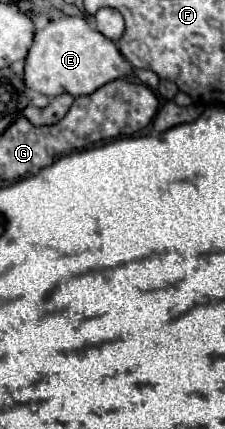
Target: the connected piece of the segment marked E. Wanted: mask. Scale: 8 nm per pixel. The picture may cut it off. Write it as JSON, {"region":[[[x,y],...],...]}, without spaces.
{"region":[[[63,16],[35,32],[33,44],[25,58],[23,82],[29,90],[41,92],[51,98],[65,92],[73,96],[87,96],[103,84],[131,72],[131,64],[121,56],[115,42],[93,30],[85,18]]]}

